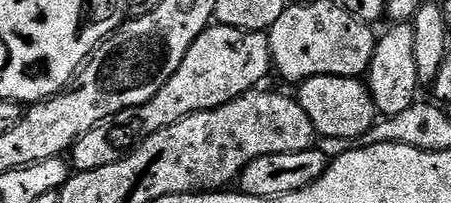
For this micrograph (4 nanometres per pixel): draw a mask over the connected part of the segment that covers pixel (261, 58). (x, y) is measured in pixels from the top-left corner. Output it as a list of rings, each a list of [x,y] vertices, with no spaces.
[[[210,25],[205,32],[187,49],[187,57],[183,57],[183,65],[175,69],[171,81],[138,107],[123,109],[107,121],[99,121],[83,137],[74,141],[71,148],[71,167],[74,172],[99,169],[103,165],[111,165],[123,156],[134,151],[141,142],[159,129],[167,129],[167,125],[175,125],[183,117],[196,111],[215,109],[235,97],[245,95],[248,91],[260,88],[273,67],[269,36],[263,31],[244,31],[239,28]]]

